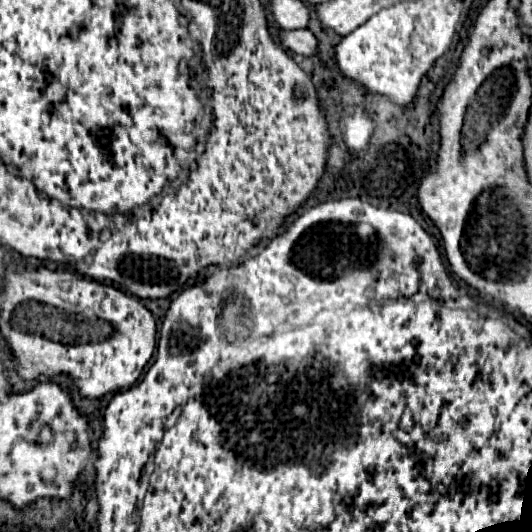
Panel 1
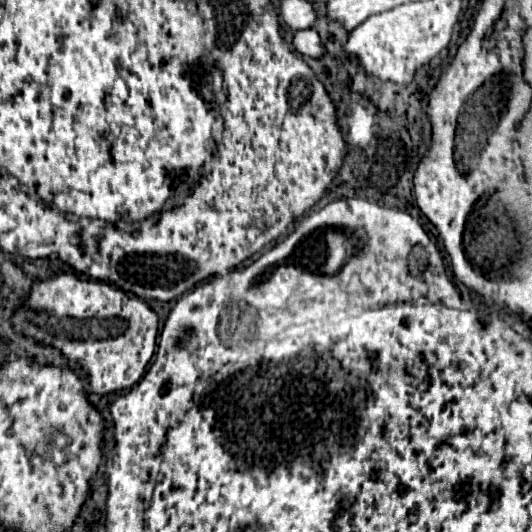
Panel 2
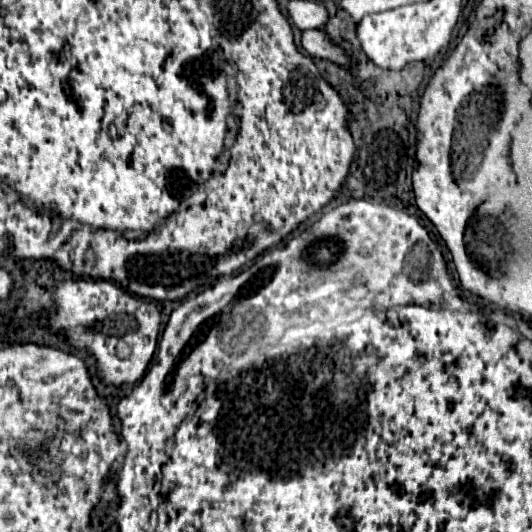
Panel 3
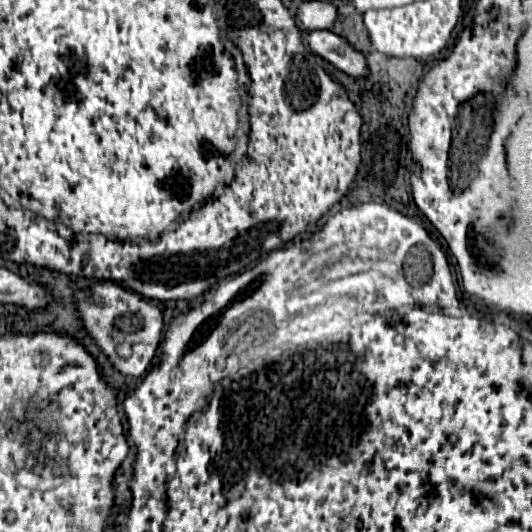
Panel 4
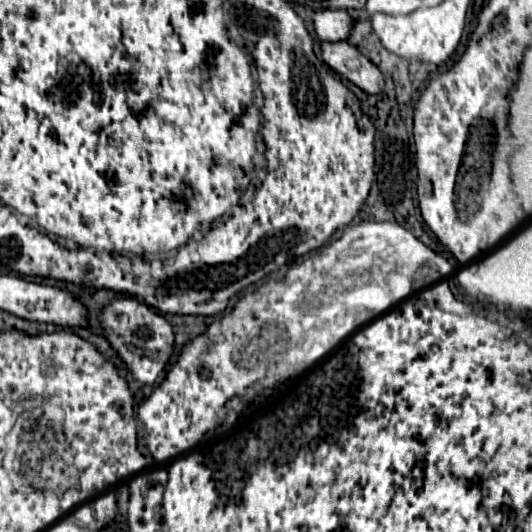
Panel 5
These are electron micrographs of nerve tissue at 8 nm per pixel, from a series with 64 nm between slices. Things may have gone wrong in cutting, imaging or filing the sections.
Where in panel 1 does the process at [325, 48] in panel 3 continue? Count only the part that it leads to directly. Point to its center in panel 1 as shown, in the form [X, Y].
[303, 43]

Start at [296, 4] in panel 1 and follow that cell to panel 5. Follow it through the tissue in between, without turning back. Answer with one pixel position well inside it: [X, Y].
[331, 25]

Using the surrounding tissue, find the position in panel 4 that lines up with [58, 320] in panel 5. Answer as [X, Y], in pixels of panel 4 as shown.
[52, 311]

